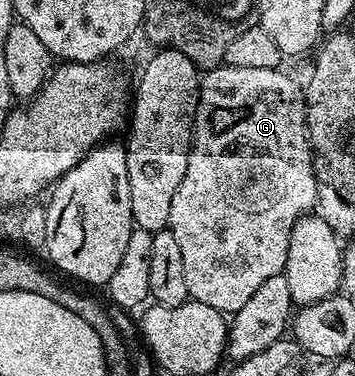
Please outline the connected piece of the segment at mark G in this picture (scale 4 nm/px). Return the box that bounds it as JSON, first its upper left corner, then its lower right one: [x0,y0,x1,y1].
[169,66,319,314]

